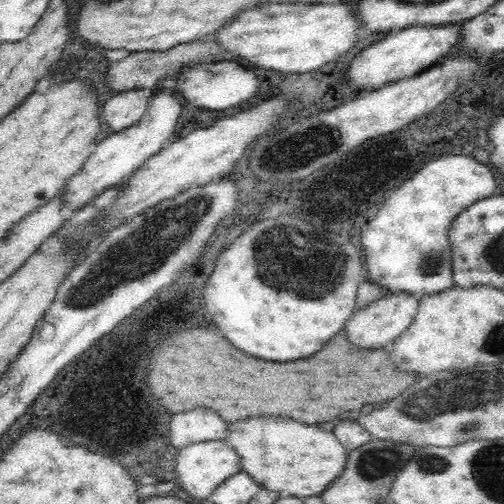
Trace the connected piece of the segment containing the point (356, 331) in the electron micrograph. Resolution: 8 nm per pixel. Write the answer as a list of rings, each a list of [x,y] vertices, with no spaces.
[[[391,293],[370,302],[364,308],[357,309],[346,320],[343,331],[348,342],[356,348],[378,349],[393,343],[408,325],[414,320],[419,305],[419,299],[410,293]]]

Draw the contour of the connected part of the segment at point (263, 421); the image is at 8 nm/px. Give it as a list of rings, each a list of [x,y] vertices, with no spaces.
[[[254,416],[248,420],[238,420],[228,424],[228,434],[224,440],[236,451],[242,470],[261,488],[300,498],[320,495],[337,476],[340,476],[349,453],[332,432],[326,432],[318,426],[300,424],[292,418]]]

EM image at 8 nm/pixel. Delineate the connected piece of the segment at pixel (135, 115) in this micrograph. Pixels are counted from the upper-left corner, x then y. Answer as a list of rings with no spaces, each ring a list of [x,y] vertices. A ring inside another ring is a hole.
[[[132,89],[119,92],[104,104],[102,117],[106,122],[106,131],[118,132],[132,126],[146,112],[150,89]]]

